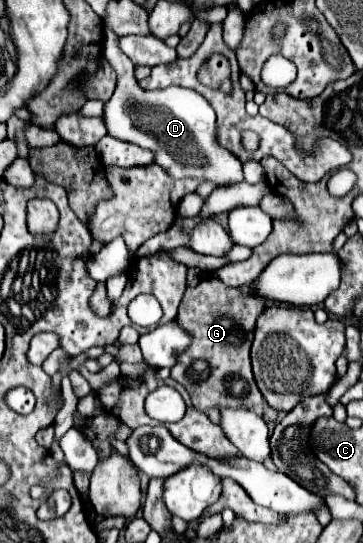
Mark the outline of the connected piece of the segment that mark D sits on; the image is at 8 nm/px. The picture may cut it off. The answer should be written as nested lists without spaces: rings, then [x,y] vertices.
[[[108,27],[104,29],[104,59],[114,67],[118,77],[116,91],[104,105],[104,123],[110,137],[150,149],[154,163],[174,179],[202,179],[216,187],[244,180],[243,165],[238,157],[218,143],[216,113],[200,93],[184,87],[166,87],[160,91],[142,89],[132,73],[134,63],[122,53],[118,35]]]

